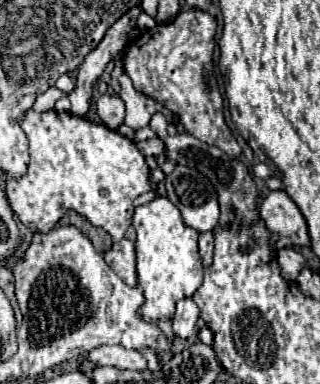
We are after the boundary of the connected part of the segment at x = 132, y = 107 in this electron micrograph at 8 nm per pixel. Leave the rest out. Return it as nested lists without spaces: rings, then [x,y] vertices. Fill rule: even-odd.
[[[124,73],[120,77],[120,93],[116,93],[122,101],[125,103],[126,117],[124,123],[130,127],[130,129],[140,129],[140,127],[146,127],[150,117],[156,113],[156,111],[162,111],[162,114],[166,115],[166,119],[173,124],[179,123],[179,118],[167,110],[162,104],[156,103],[154,99],[150,97],[142,97],[142,93],[136,93],[140,97],[134,97],[134,93],[130,93],[136,89],[132,87],[128,75]],[[144,103],[144,105],[142,105]]]

